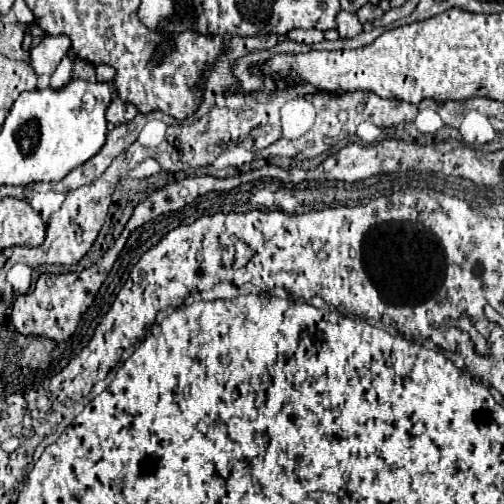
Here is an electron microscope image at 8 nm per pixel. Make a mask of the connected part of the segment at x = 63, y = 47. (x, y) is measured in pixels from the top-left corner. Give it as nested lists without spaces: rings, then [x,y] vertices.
[[[60,34],[60,36],[46,36],[40,46],[32,48],[32,68],[36,74],[46,74],[50,76],[58,62],[66,56],[70,50],[70,38]]]

